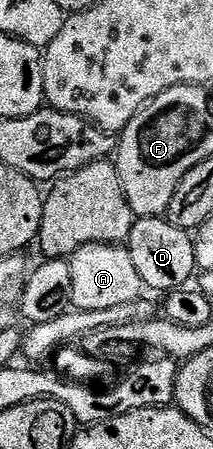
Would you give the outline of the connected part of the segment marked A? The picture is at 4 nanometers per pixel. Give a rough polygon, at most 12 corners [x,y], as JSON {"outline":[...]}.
{"outline":[[88,244],[69,255],[70,301],[107,310],[143,297],[122,244]]}

